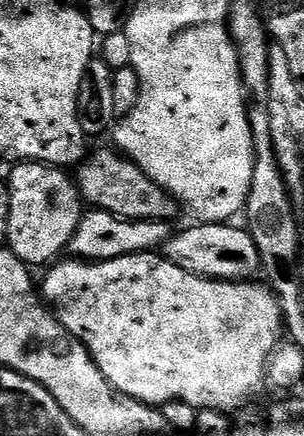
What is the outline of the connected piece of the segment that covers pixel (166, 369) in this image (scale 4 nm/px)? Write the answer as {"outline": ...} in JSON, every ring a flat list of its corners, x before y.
{"outline":[[152,252,146,254,131,254,130,256,122,256,121,258,106,260,105,262,85,262,83,260,67,260,68,262,64,261,65,260,57,261,55,265,53,265,51,269,47,271,49,274,44,278,44,286,42,282,42,297,45,303,47,303,47,305,50,307,52,313,55,314,57,320,59,320,59,322,62,323,63,326,65,326,65,328,68,329,69,332,72,333,73,336,75,336,75,338,78,339,80,343,82,343,82,345,88,349,90,356,98,364,98,368,102,372,102,376,106,376,106,380,110,380,110,384,115,390,118,391,119,394,125,394,134,400,145,402,147,406,155,406,157,408,163,408,167,402,173,402,174,400,181,398,181,400,186,404,195,406,199,410,223,410,225,412,233,412,232,410,238,409,243,402,250,401,251,398,255,396,256,389,258,389,260,385,265,385,266,375,268,373,269,358,271,357,272,353,275,352,277,346,279,346,282,342,280,333,282,336,286,330,283,312,280,310,280,301,276,294,273,293,273,291,269,289,267,285,264,285,265,287,259,286,261,283,256,280,249,280,246,282,222,282,214,278,201,278,199,274,191,274,190,272,186,272,182,268,175,266,173,262,168,261,167,258,163,256,157,256]]}

